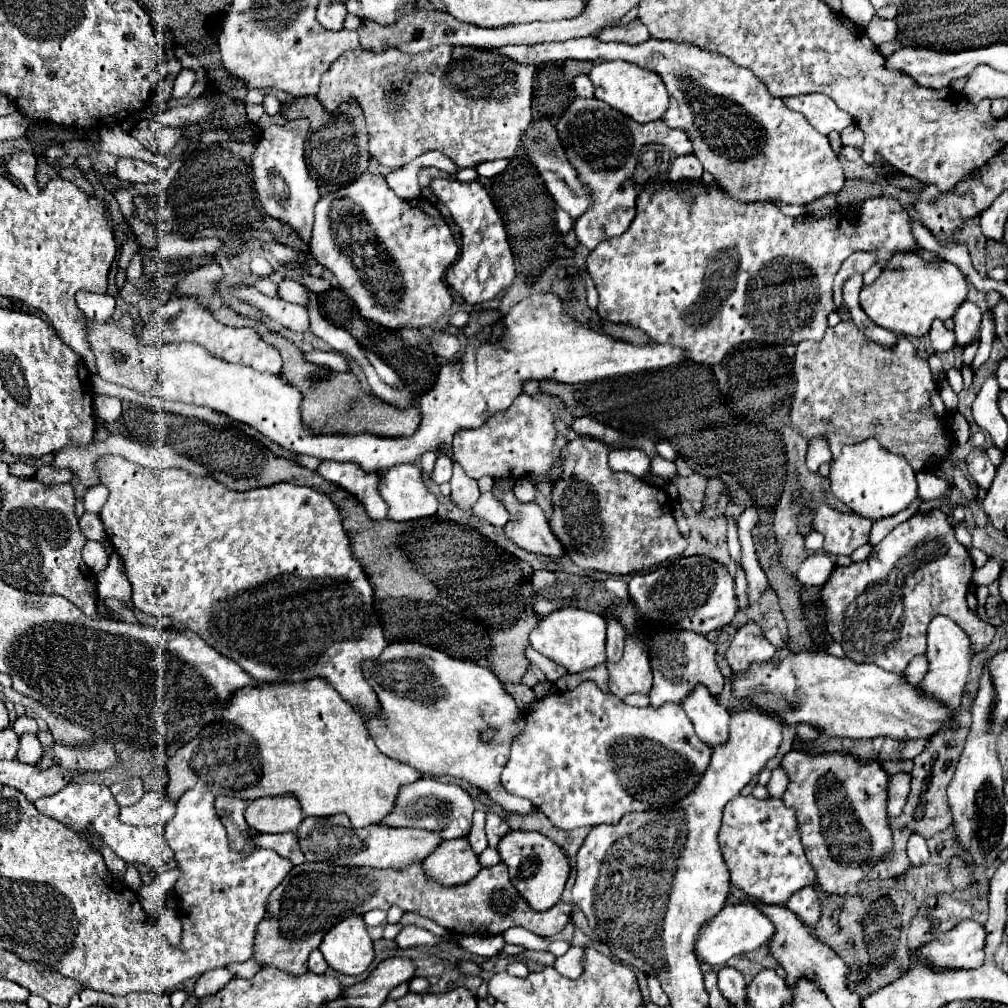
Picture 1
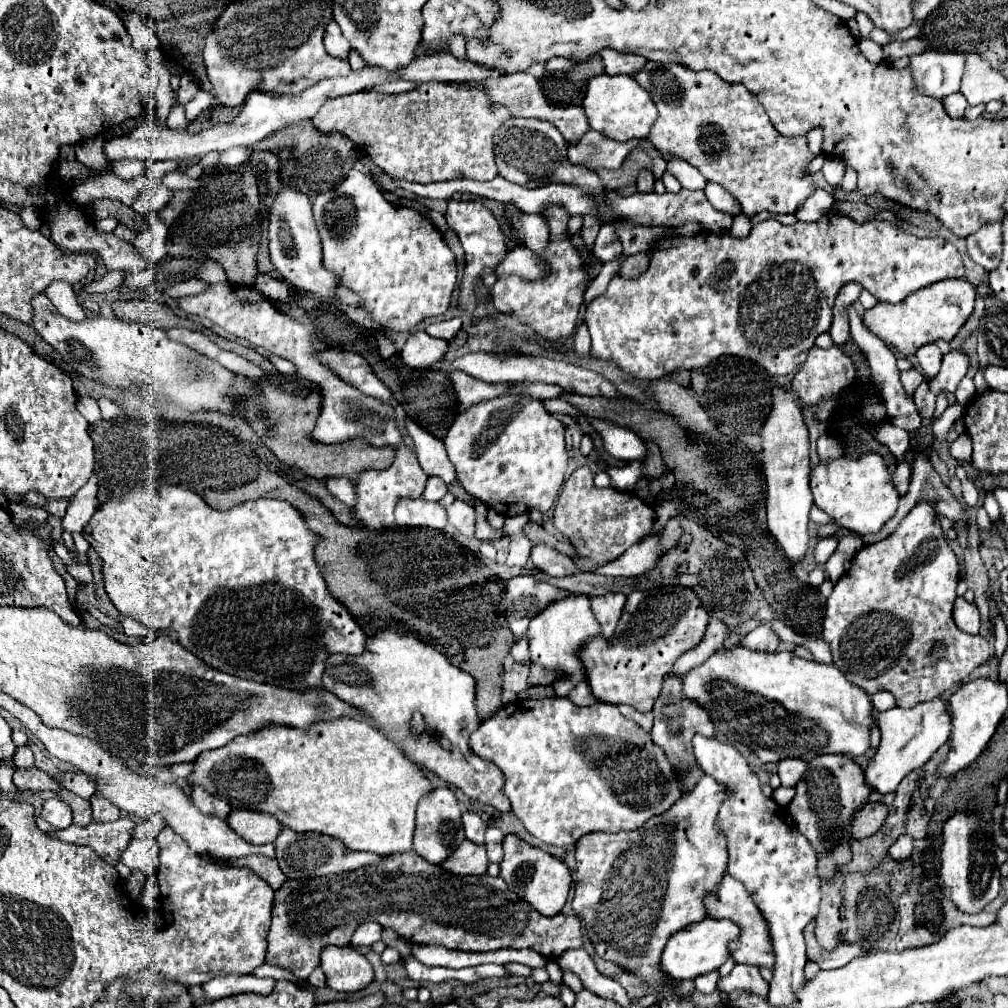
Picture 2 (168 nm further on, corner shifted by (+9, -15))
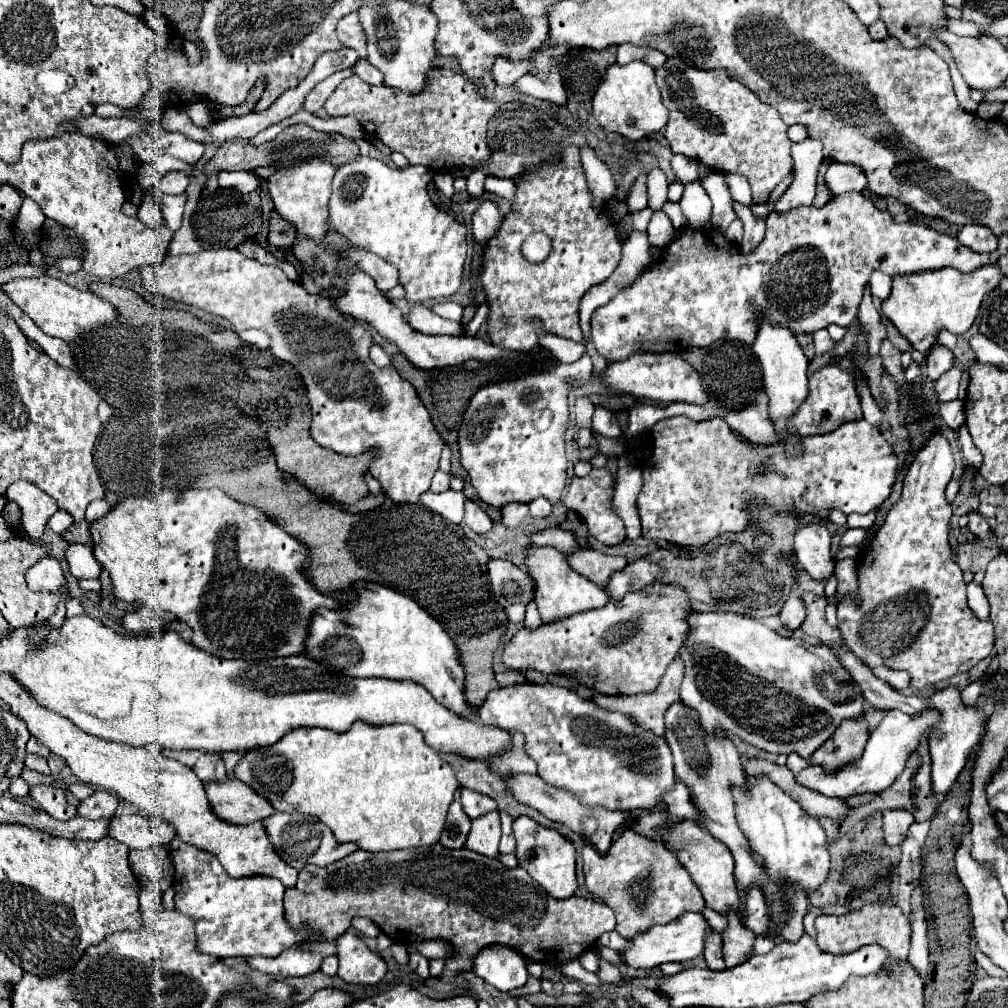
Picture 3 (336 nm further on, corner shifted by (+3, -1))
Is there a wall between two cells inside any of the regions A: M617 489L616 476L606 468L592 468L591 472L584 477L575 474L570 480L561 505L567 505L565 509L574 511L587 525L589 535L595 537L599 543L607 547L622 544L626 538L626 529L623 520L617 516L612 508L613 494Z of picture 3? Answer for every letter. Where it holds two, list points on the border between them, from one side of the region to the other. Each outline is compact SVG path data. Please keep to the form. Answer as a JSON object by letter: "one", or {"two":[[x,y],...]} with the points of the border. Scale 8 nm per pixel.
{"A":"one"}

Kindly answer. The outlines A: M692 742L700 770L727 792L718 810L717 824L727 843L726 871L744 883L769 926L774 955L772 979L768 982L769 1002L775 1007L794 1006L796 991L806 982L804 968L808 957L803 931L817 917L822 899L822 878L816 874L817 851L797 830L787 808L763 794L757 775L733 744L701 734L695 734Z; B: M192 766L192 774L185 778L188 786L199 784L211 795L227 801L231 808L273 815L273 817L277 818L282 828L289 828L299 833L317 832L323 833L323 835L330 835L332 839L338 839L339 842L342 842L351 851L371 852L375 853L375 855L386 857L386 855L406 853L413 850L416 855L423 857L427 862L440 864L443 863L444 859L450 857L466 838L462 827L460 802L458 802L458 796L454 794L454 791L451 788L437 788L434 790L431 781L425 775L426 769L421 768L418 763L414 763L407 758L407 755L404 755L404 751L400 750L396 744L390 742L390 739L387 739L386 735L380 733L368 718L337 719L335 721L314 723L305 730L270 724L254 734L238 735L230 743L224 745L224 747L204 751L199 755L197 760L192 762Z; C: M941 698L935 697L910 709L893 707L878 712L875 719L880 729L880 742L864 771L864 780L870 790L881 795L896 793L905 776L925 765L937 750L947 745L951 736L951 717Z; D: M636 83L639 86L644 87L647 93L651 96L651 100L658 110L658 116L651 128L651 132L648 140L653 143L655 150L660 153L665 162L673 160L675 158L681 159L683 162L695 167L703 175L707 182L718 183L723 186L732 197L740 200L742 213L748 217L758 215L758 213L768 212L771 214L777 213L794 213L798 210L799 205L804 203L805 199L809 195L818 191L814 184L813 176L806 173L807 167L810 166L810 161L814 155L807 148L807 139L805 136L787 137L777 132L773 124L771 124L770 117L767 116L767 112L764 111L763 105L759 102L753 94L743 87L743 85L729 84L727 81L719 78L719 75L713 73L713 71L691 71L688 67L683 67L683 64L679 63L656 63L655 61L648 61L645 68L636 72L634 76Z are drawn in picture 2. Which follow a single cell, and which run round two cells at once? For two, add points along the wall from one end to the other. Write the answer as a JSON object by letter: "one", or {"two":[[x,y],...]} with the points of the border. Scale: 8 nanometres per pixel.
{"A":"one","B":{"two":[[433,790],[418,801],[415,812],[412,849]]},"C":"one","D":"one"}

